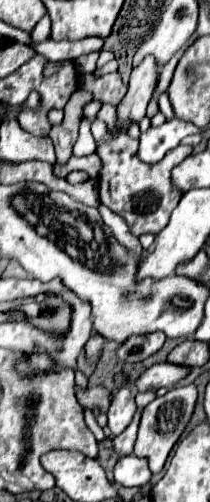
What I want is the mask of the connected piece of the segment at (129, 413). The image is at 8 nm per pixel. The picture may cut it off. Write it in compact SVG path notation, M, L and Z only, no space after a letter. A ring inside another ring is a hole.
M120 388L114 392L110 408L108 408L108 428L112 430L114 436L118 436L132 420L136 412L134 404L134 392L130 388Z

